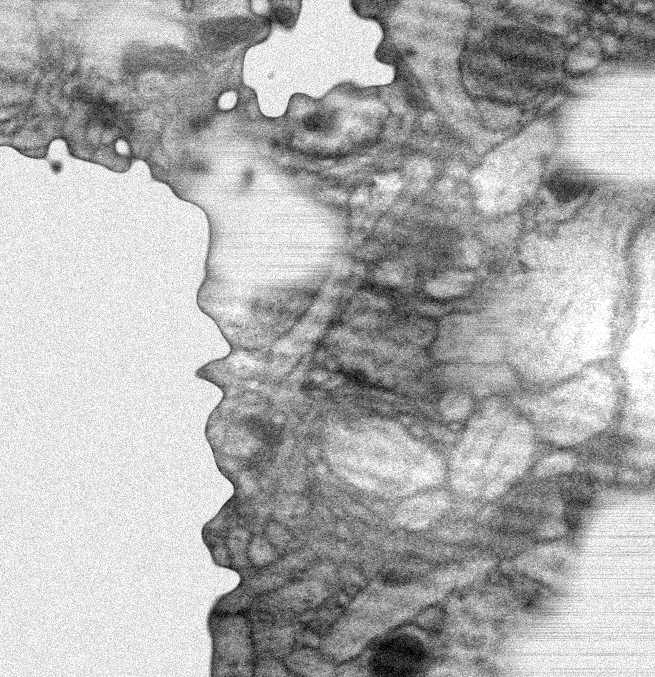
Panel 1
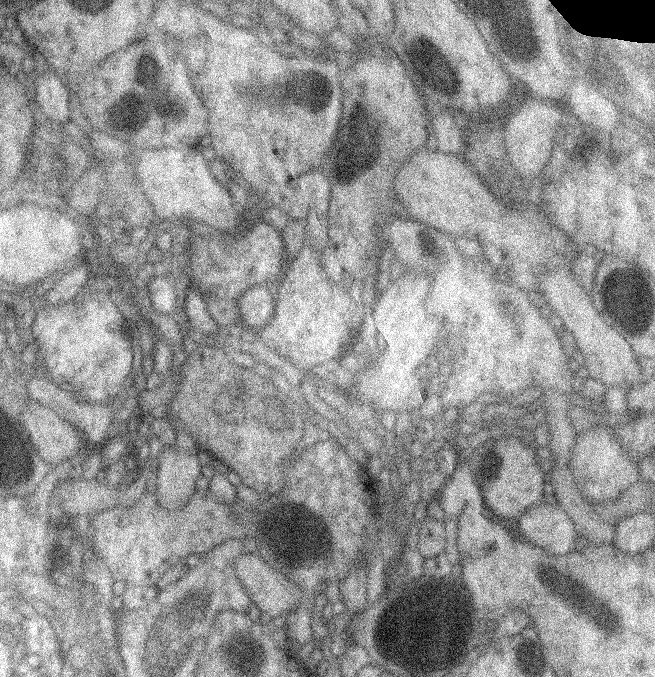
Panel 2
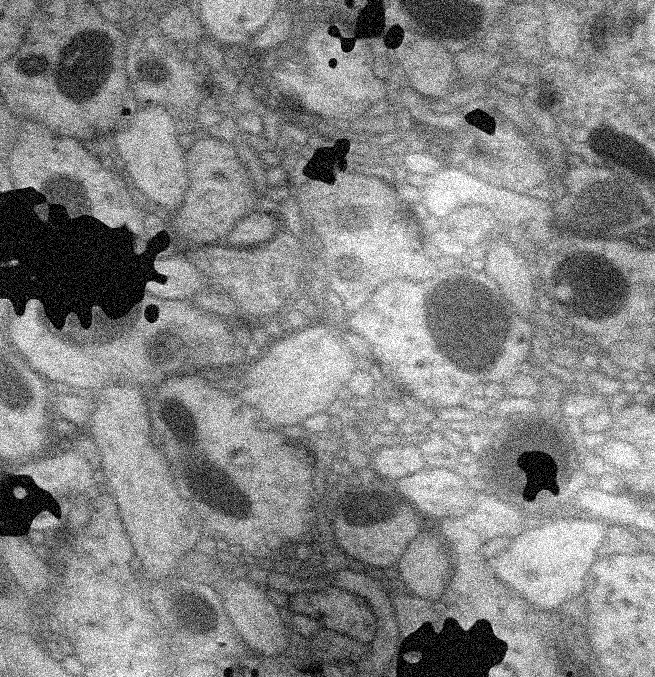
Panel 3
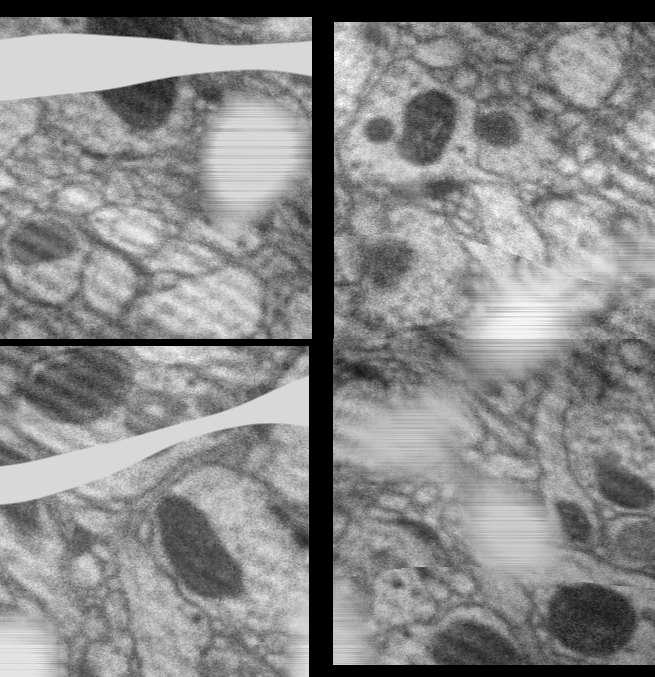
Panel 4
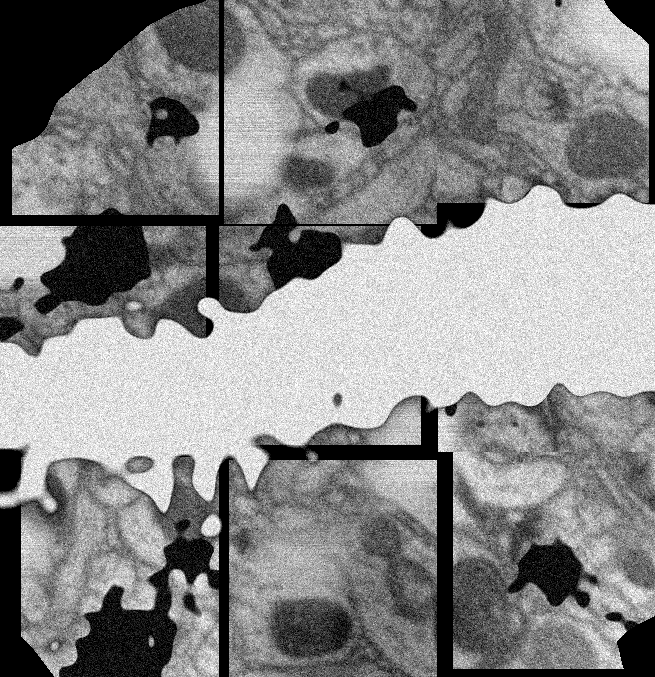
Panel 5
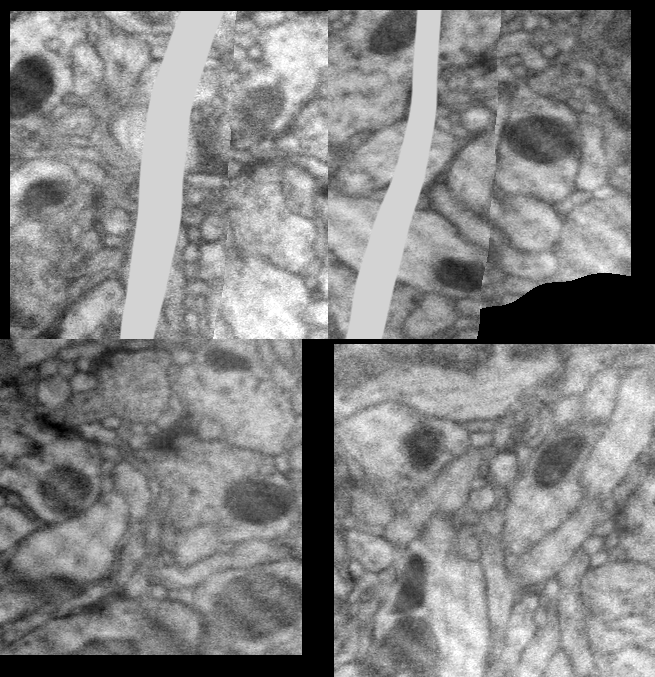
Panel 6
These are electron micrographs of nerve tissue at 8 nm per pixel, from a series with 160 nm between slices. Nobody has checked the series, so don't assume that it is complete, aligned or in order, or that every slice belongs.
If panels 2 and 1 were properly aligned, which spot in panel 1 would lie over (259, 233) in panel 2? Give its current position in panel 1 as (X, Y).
(458, 273)

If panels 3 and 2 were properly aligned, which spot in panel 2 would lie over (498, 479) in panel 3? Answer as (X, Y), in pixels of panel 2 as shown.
(446, 602)

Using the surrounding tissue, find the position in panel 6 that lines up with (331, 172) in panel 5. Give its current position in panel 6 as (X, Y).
(72, 159)

